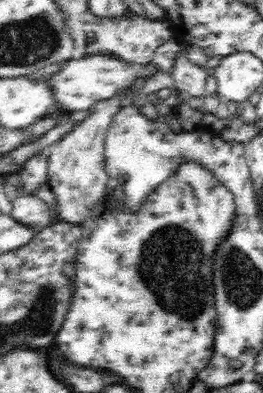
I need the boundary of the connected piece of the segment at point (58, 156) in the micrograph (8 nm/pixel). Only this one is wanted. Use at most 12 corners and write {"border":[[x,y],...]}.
{"border":[[124,97],[42,150],[56,222],[81,226],[106,197],[103,139]]}

